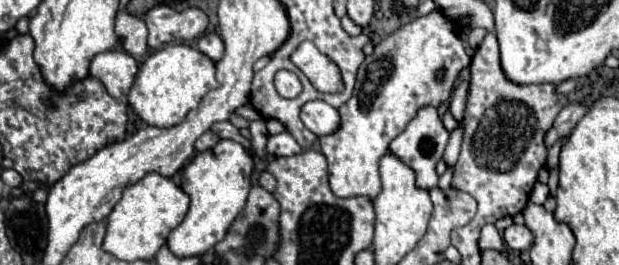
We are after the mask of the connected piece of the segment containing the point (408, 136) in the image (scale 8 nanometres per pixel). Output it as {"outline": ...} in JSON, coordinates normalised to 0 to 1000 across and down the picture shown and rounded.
{"outline":[[[685,396],[675,411],[672,442],[659,464],[659,479],[649,494],[649,509],[643,509],[633,540],[630,540],[630,570],[637,585],[643,585],[656,623],[662,623],[672,645],[672,691],[682,713],[695,713],[708,698],[708,653],[704,653],[704,615],[714,600],[717,585],[717,555],[724,540],[727,502],[721,494],[708,411],[698,396]]]}

